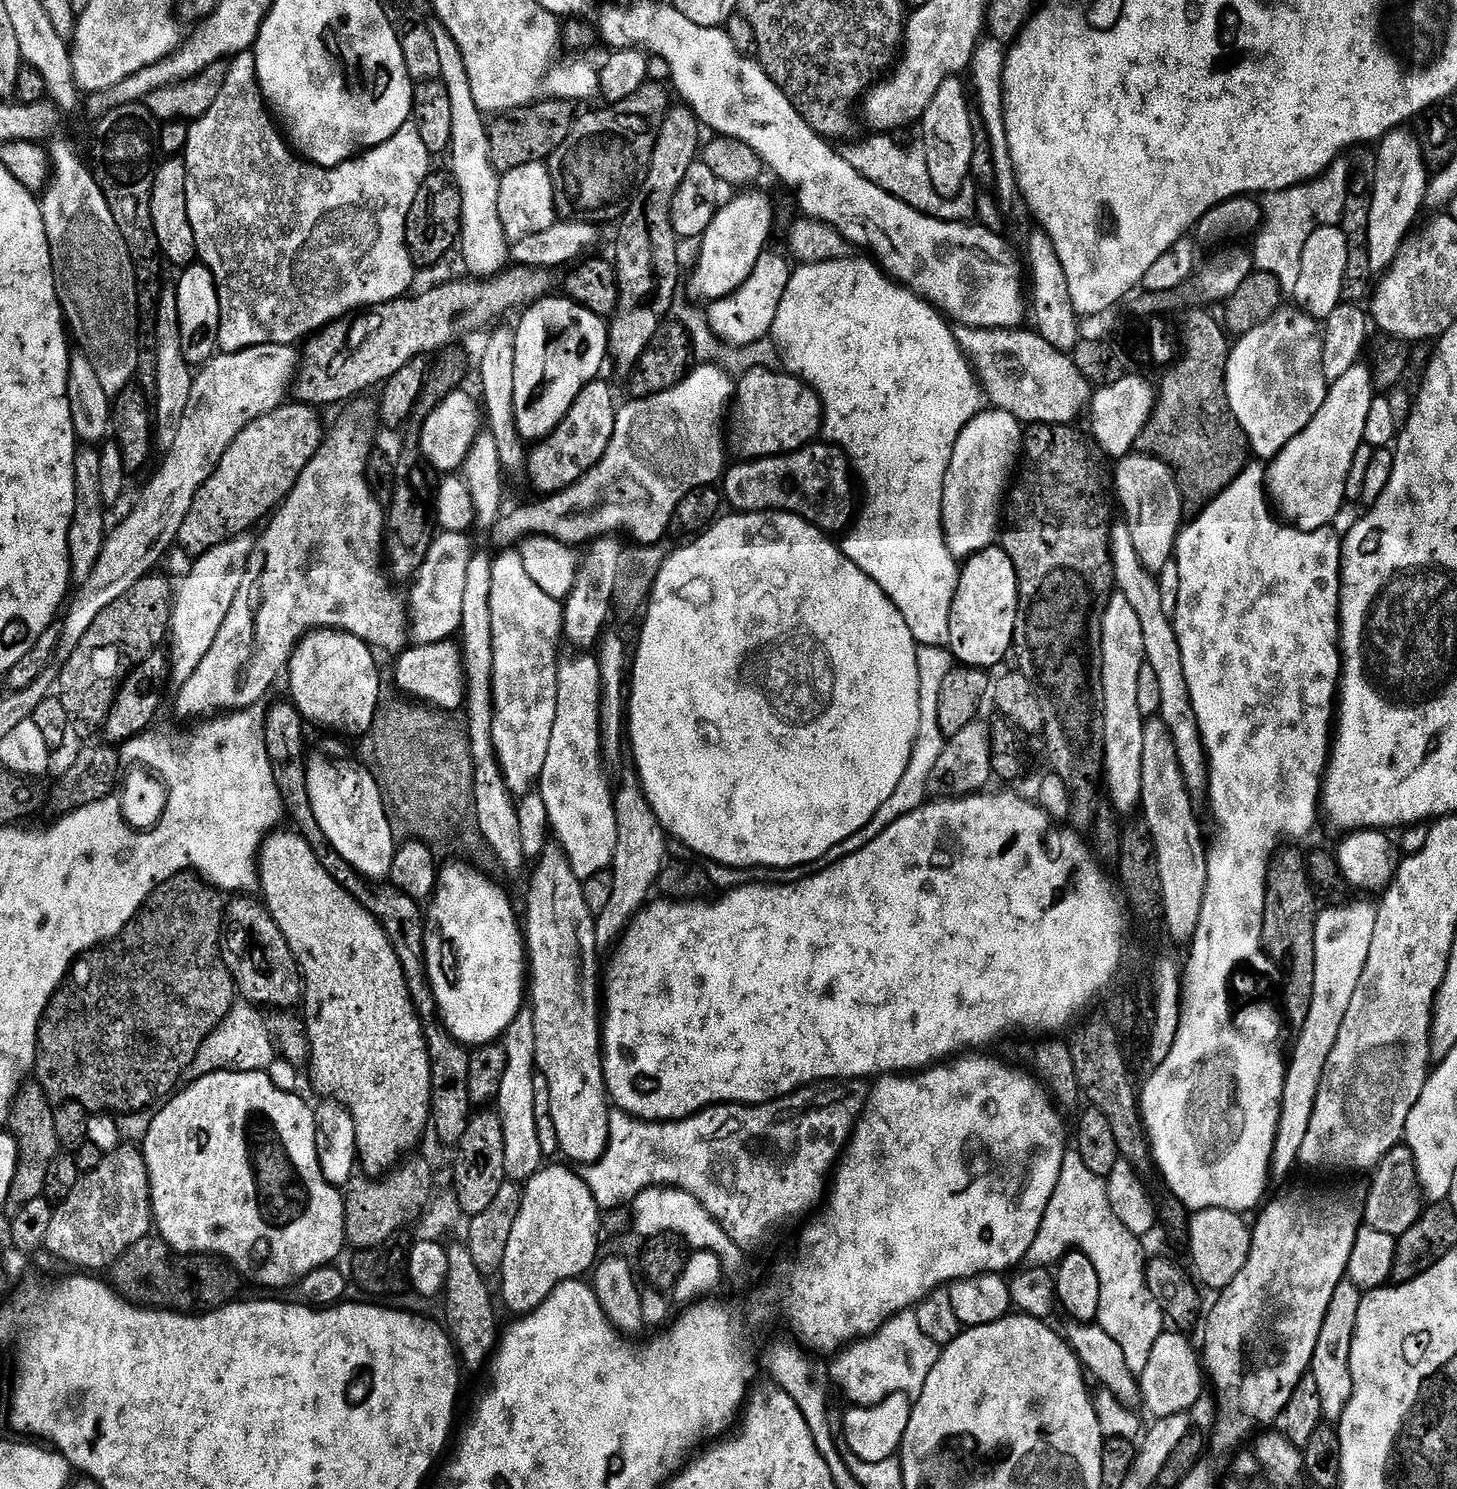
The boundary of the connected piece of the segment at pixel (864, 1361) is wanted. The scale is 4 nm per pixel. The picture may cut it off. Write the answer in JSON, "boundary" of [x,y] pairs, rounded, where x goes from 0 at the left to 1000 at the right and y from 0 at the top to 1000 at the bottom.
{"boundary":[[[625,882],[614,884],[610,887],[612,892],[609,892],[609,903],[604,903],[596,897],[585,901],[571,912],[570,925],[584,945],[596,945],[614,936],[627,938],[635,930],[645,911],[646,903],[636,899]]]}

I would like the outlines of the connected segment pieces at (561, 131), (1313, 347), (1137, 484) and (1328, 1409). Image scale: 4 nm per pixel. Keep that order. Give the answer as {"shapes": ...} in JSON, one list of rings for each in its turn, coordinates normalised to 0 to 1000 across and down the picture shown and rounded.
{"shapes":[[[[378,66],[352,73],[351,75],[341,77],[338,83],[334,84],[335,104],[341,116],[345,117],[359,110],[371,109],[375,106],[384,96],[386,96],[394,83],[393,71],[389,67]]],[[[876,206],[873,212],[857,222],[852,222],[848,226],[848,232],[842,234],[839,244],[839,271],[853,295],[854,293],[857,295],[860,305],[868,308],[876,306],[883,297],[890,293],[900,283],[913,260],[913,257],[908,253],[907,218],[904,213],[898,212],[892,206],[886,206]]],[[[783,304],[772,306],[765,312],[767,313],[765,316],[765,330],[771,343],[771,353],[779,371],[785,379],[790,379],[791,377],[799,377],[801,375],[802,377],[810,351],[808,345],[799,345],[804,325],[802,313]]],[[[922,860],[912,871],[911,885],[905,894],[902,909],[898,913],[898,921],[903,928],[907,940],[907,952],[909,954],[918,955],[924,942],[929,935],[928,925],[926,923],[926,908],[928,903],[929,891],[933,876],[934,866],[927,860]]]]}

